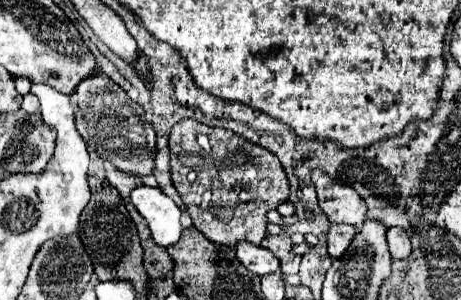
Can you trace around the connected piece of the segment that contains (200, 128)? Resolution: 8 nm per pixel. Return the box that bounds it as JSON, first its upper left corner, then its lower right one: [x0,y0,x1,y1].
[169,118,289,246]

